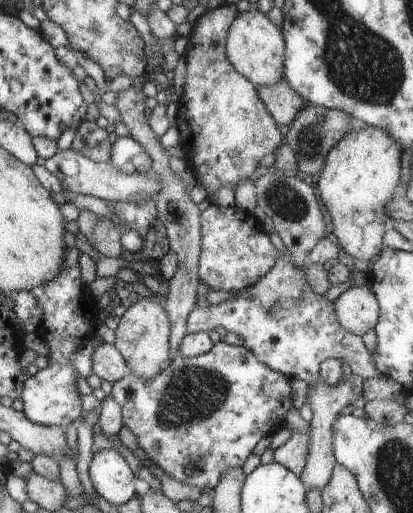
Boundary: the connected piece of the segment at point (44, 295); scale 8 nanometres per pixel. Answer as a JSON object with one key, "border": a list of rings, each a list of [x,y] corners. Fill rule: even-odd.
{"border":[[[66,248],[66,258],[64,259],[64,265],[60,275],[53,279],[51,282],[39,285],[31,290],[31,292],[37,298],[37,302],[43,309],[43,322],[42,326],[37,334],[47,342],[50,348],[49,365],[47,368],[38,370],[37,374],[30,376],[23,385],[21,400],[23,400],[22,413],[35,424],[43,426],[62,426],[67,428],[71,422],[76,422],[79,416],[83,413],[81,411],[80,395],[77,392],[75,386],[75,375],[78,372],[75,370],[70,362],[70,356],[74,356],[75,352],[81,346],[81,340],[83,338],[89,338],[92,336],[94,328],[100,323],[98,314],[100,308],[96,298],[92,295],[92,292],[81,282],[81,275],[79,273],[78,258],[81,252],[76,248]]]}

